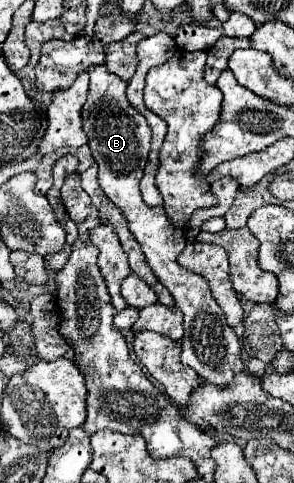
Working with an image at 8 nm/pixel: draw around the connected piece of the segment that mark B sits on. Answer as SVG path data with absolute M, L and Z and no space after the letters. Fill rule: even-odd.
M91 66L87 72L89 72L89 96L81 116L83 116L83 128L89 138L93 158L99 166L99 176L97 176L99 186L105 192L105 196L115 206L121 208L123 216L127 218L129 232L139 242L147 258L147 264L151 266L159 282L171 292L175 306L185 314L181 362L191 366L199 374L199 378L209 380L217 386L227 386L231 378L243 370L243 362L239 358L239 340L233 328L227 326L225 314L215 302L215 298L211 296L207 280L177 264L177 256L183 252L187 244L183 230L171 226L163 208L147 206L139 194L139 180L143 176L143 168L147 164L147 154L149 154L151 128L147 120L135 108L131 108L125 96L127 82L119 80L105 66Z

